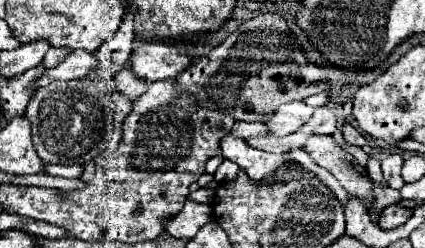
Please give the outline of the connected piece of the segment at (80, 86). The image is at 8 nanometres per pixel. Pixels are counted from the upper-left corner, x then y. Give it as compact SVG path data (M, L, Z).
M68 80L68 82L52 82L44 88L38 88L38 92L30 98L26 106L26 118L32 124L32 138L34 148L38 150L38 156L46 164L84 164L88 160L94 160L98 154L104 152L106 136L108 132L120 124L126 114L132 110L132 102L126 102L124 96L110 92L112 80L98 80L98 82L86 82L86 80Z

